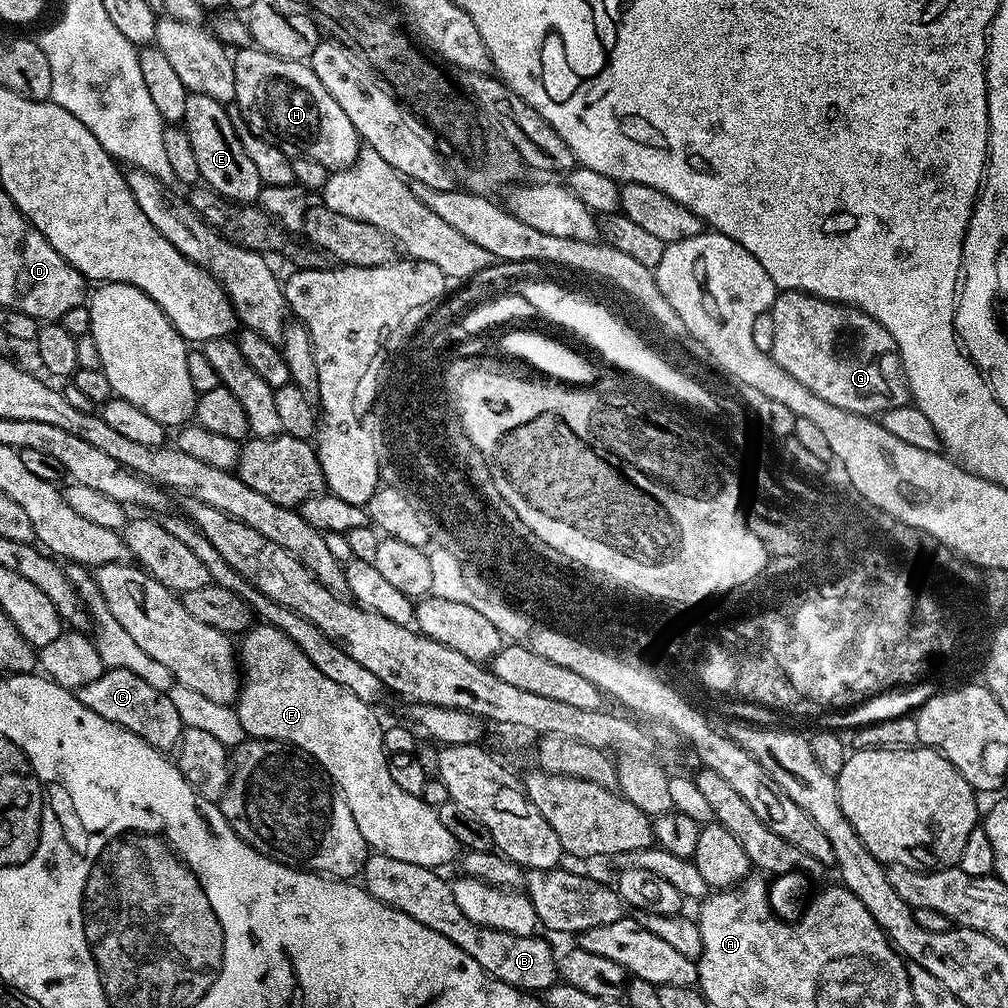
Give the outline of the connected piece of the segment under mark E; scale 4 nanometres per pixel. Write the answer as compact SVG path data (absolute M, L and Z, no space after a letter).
M189 93L182 127L190 138L190 147L194 149L200 179L207 187L237 206L248 206L259 201L262 185L258 170L254 162L250 162L246 146L242 146L234 130L234 122L230 122L230 114L221 101L208 95Z

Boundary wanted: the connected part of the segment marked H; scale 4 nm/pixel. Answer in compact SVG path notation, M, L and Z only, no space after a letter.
M249 46L239 49L232 56L232 65L234 66L234 86L236 87L236 99L234 102L242 110L242 114L254 135L266 142L270 142L274 146L278 146L278 150L282 150L282 154L302 159L314 159L315 162L320 162L322 166L329 170L343 170L355 162L356 156L360 153L362 147L360 135L354 130L350 118L346 118L346 113L342 111L342 106L338 106L338 102L334 102L334 98L330 98L330 93L326 90L326 86L322 86L322 82L318 82L318 74L314 74L314 70L307 63L299 60L283 60L277 56L266 54L260 48Z

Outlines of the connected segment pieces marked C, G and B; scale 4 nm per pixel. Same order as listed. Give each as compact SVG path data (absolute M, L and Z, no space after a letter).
M105 668L103 674L94 678L94 682L86 682L86 686L75 689L74 695L82 702L82 706L86 706L86 710L94 710L98 718L106 718L106 722L114 722L120 728L130 730L165 754L175 749L185 730L168 693L154 690L154 686L142 682L138 674L130 674L130 670Z
M784 290L772 304L771 314L775 325L774 346L770 353L772 359L786 370L786 374L798 378L806 390L830 402L830 406L838 406L859 416L880 418L884 413L909 403L908 380L904 376L900 351L894 338L890 338L890 330L867 316L861 308L835 304L833 300L823 300L808 292Z
M379 854L369 855L364 863L362 886L378 902L390 906L394 910L402 910L402 914L410 914L422 926L430 926L430 930L438 930L442 938L450 938L458 950L466 950L482 970L495 980L506 982L523 992L543 994L551 984L558 980L558 956L543 940L543 935L515 936L506 934L504 930L490 930L470 922L458 910L454 903L451 883L440 877L441 873L434 868L414 866L414 862L402 862L398 858L390 858Z

